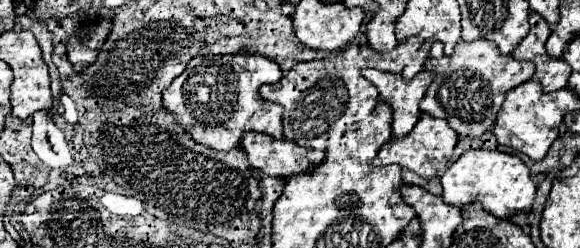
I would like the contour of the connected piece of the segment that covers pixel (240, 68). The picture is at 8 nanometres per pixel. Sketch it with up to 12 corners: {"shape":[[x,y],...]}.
{"shape":[[196,56],[162,104],[196,142],[228,152],[246,132],[282,138],[262,100],[280,66]]}

